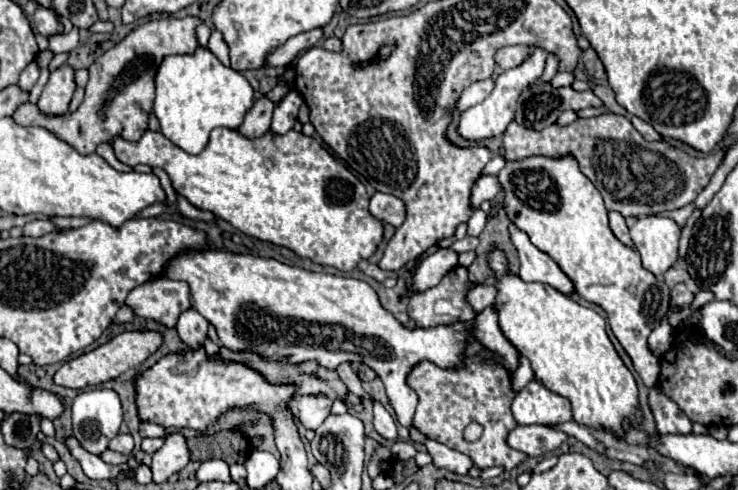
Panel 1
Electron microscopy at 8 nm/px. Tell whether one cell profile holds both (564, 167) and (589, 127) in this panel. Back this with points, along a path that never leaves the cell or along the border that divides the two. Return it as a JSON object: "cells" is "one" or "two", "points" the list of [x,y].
{"cells":"two","points":[[507,161],[520,161],[532,156],[545,156],[555,159],[572,157],[576,160],[580,170],[596,186],[609,211]]}

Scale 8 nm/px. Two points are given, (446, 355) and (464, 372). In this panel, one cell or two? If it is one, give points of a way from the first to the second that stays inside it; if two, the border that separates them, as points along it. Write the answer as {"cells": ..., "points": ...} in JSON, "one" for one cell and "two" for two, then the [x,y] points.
{"cells":"two","points":[[420,362],[422,360],[429,360],[437,367],[443,369],[455,368],[461,362],[469,339]]}

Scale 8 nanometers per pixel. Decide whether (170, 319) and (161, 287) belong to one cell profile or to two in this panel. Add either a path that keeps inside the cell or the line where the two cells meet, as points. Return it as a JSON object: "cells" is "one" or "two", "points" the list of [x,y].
{"cells":"one","points":[[173,316]]}

